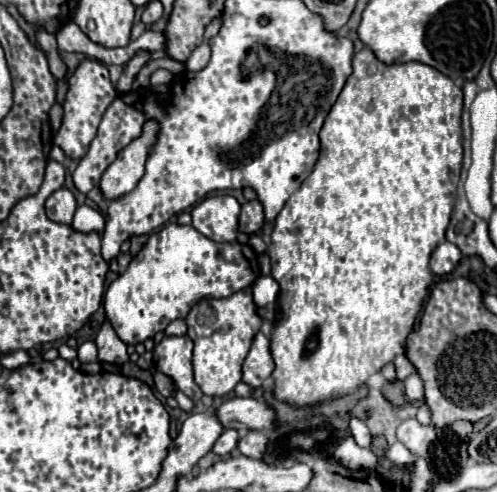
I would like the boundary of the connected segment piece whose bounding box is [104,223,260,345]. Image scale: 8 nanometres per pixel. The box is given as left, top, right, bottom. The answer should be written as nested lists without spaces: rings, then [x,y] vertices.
[[[170,223],[164,229],[150,235],[150,239],[144,243],[144,247],[138,251],[138,255],[130,261],[128,269],[118,275],[116,281],[110,283],[110,287],[104,293],[104,309],[106,317],[112,323],[116,335],[126,345],[142,343],[150,337],[154,337],[158,331],[164,331],[168,323],[174,319],[184,319],[192,305],[196,305],[204,297],[224,299],[234,295],[240,289],[250,287],[258,279],[258,263],[256,253],[248,245],[220,245],[202,233],[198,233],[192,225],[178,225]]]

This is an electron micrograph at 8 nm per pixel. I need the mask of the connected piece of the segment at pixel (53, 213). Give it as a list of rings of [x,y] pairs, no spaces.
[[[66,187],[54,191],[46,199],[46,215],[56,223],[66,223],[66,225],[72,223],[74,211],[76,211],[76,199]]]

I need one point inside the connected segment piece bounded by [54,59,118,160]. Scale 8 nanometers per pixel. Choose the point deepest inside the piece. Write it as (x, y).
(89, 89)

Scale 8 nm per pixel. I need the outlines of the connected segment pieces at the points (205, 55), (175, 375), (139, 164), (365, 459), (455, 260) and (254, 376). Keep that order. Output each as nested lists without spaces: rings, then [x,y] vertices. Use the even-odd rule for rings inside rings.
[[[202,43],[200,47],[196,47],[192,51],[192,55],[186,59],[186,69],[188,71],[200,71],[202,67],[206,67],[206,63],[210,61],[210,47],[208,43]]]
[[[186,335],[164,337],[154,347],[154,365],[156,371],[168,375],[184,395],[188,395],[192,401],[198,401],[202,391],[192,375],[192,347],[192,339]]]
[[[148,121],[144,125],[142,135],[134,139],[126,149],[122,149],[118,159],[104,171],[100,179],[100,191],[104,199],[114,201],[130,193],[138,185],[138,181],[144,175],[146,155],[150,153],[150,147],[154,145],[156,133],[158,133],[158,125],[154,121]]]
[[[346,435],[346,439],[340,441],[340,445],[334,451],[334,459],[338,459],[344,467],[350,467],[352,471],[374,471],[378,465],[378,457],[370,449],[358,447],[352,435]]]
[[[444,241],[434,249],[430,257],[430,269],[434,271],[434,275],[448,275],[460,263],[460,257],[462,257],[460,249],[454,243]]]
[[[258,333],[254,337],[254,343],[252,343],[252,349],[250,353],[246,355],[244,359],[244,365],[242,365],[242,381],[246,385],[250,385],[252,389],[260,387],[274,371],[274,361],[270,359],[270,341],[264,333]]]

